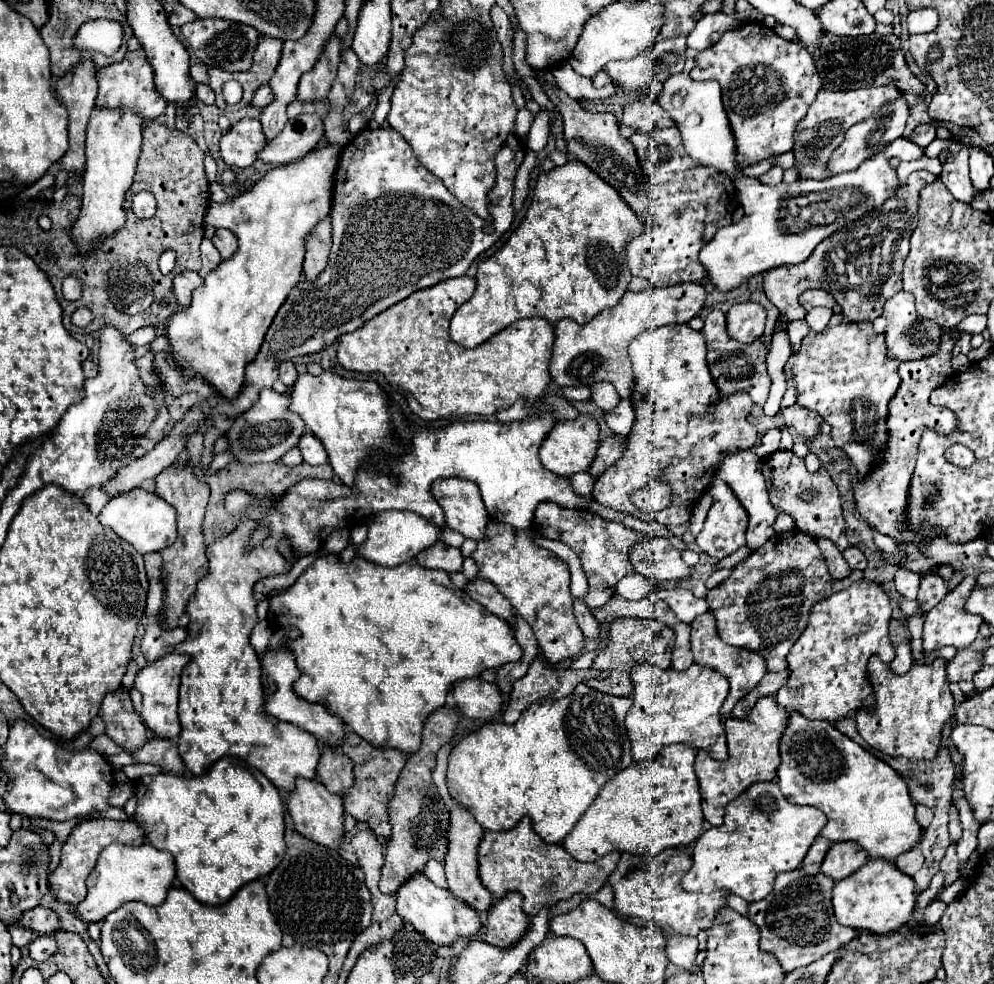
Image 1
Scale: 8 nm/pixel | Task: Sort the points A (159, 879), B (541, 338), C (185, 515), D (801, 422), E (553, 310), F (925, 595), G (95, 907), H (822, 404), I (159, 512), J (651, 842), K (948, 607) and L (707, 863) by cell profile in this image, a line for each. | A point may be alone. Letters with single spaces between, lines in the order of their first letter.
A G
B
C
D
E
F
H
I
J
K
L

